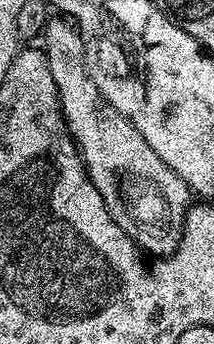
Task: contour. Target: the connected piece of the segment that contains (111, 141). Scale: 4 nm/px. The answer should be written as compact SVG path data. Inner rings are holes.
M53 16L45 26L43 49L51 64L51 78L61 96L61 110L65 113L65 122L69 125L69 134L77 143L77 152L85 164L91 184L103 196L103 204L109 209L109 215L127 232L142 251L150 250L153 256L168 256L179 248L181 236L185 232L185 215L191 209L191 191L178 174L171 172L163 160L159 160L155 148L143 140L141 133L125 118L109 105L97 90L94 75L89 68L89 58L85 54L85 42L81 31L68 17Z

